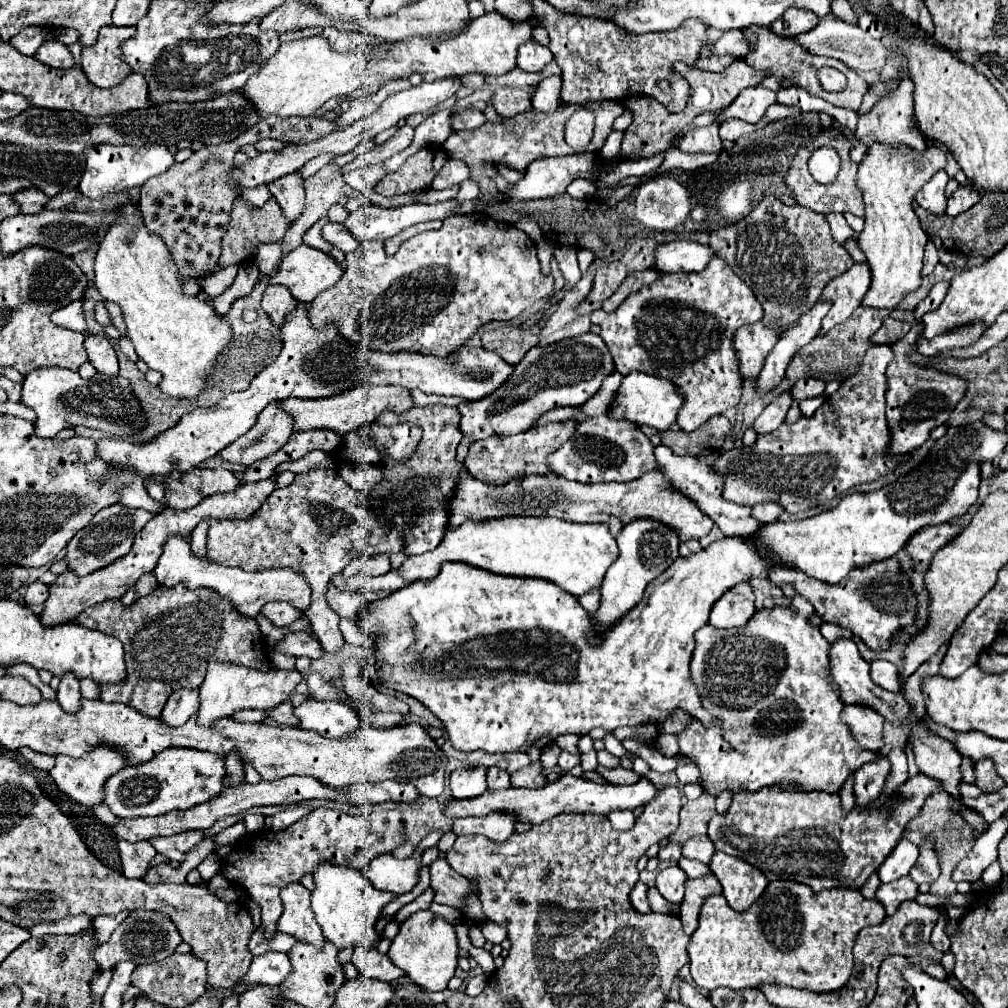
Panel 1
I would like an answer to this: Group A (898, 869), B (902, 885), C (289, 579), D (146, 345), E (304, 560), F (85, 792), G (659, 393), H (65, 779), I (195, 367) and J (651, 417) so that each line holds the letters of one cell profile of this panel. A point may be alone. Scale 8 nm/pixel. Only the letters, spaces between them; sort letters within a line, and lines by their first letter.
A
B
C
D I
E
F H
G J

